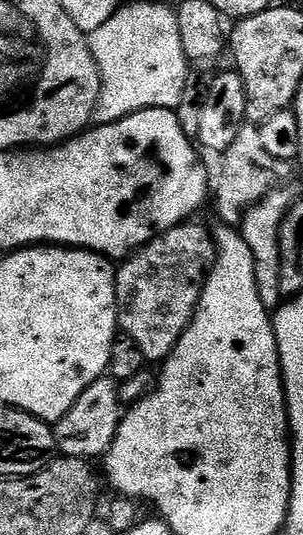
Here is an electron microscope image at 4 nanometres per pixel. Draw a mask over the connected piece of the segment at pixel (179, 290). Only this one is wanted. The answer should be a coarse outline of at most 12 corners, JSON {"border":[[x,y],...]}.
{"border":[[186,221],[117,273],[117,325],[160,365],[217,262]]}

